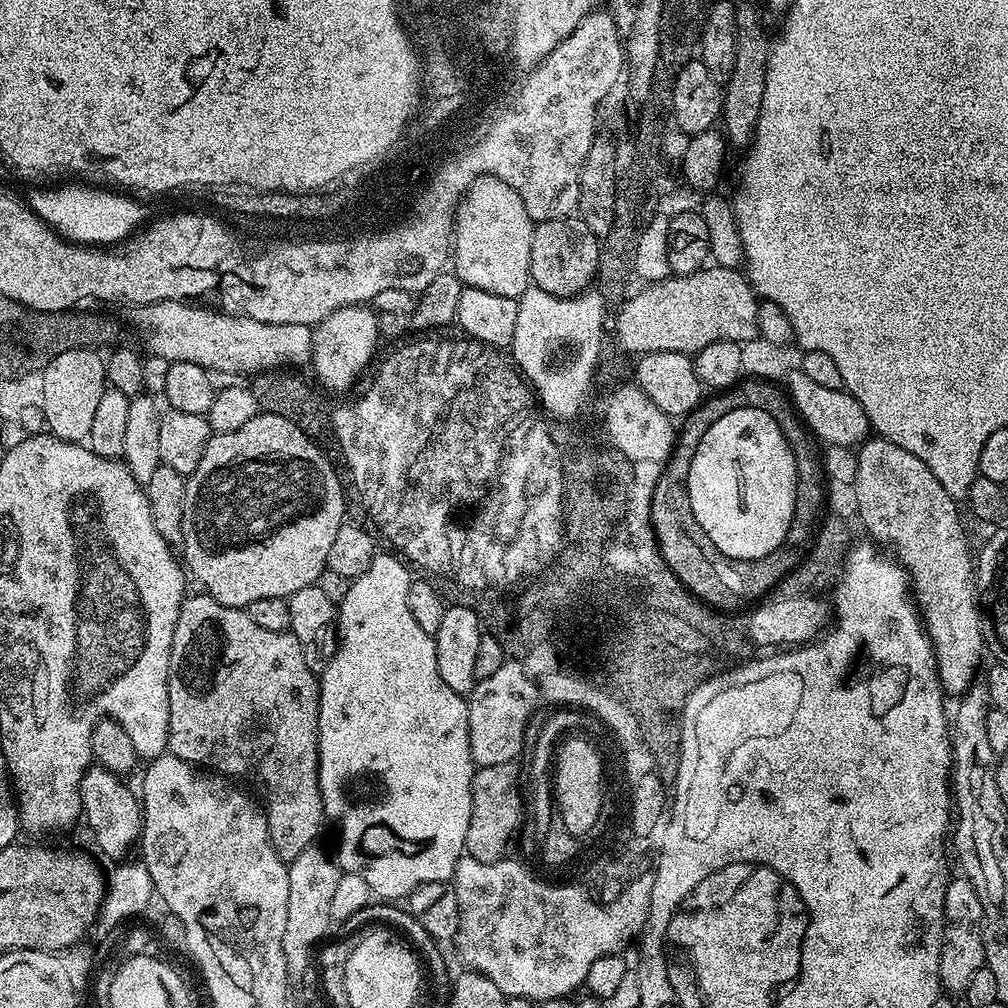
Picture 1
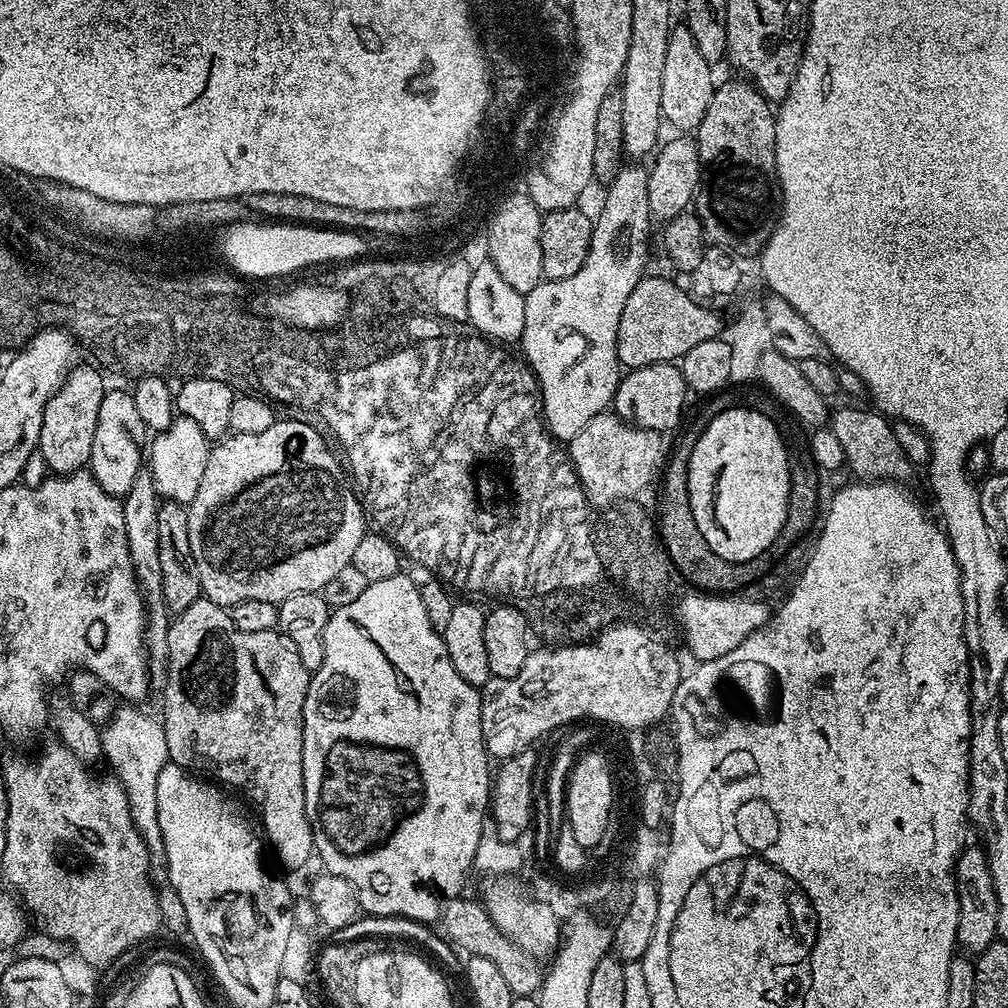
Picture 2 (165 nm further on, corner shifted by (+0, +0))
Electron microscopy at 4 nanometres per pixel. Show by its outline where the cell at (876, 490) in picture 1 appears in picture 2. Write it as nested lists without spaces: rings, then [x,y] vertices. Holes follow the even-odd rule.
[[[840,408],[831,413],[830,430],[838,442],[842,442],[842,454],[847,471],[852,471],[853,477],[859,478],[864,482],[904,482],[904,479],[914,471],[914,465],[903,453],[902,446],[895,438],[895,430],[890,423],[889,417],[879,411],[871,410],[867,412],[864,408]]]

